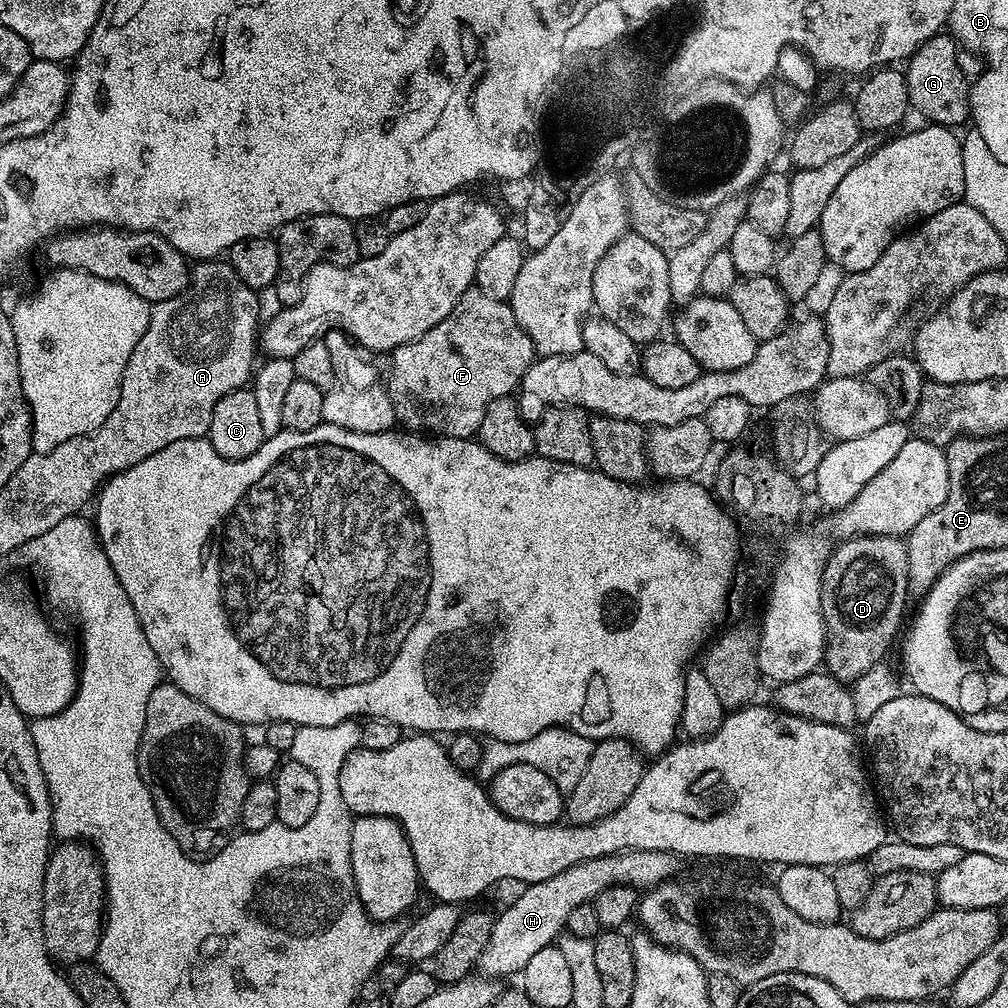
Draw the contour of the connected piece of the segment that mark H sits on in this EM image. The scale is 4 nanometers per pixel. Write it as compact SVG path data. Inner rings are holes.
M615 852L612 856L583 860L580 864L554 874L554 878L546 878L525 887L525 892L493 923L490 942L478 965L479 971L488 978L519 973L526 962L538 954L538 950L549 947L565 931L570 912L580 904L595 901L602 890L615 884L628 884L637 890L654 888L675 877L679 864L682 864L682 860L675 852Z

